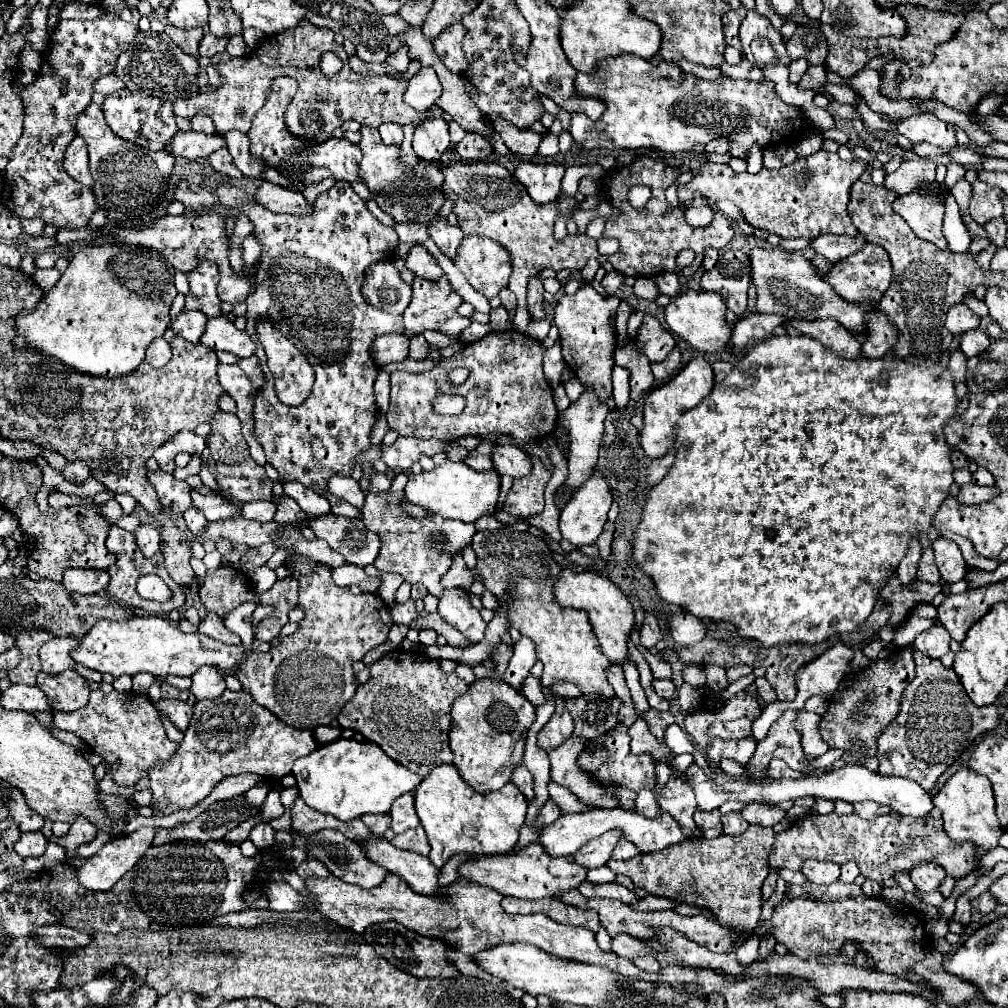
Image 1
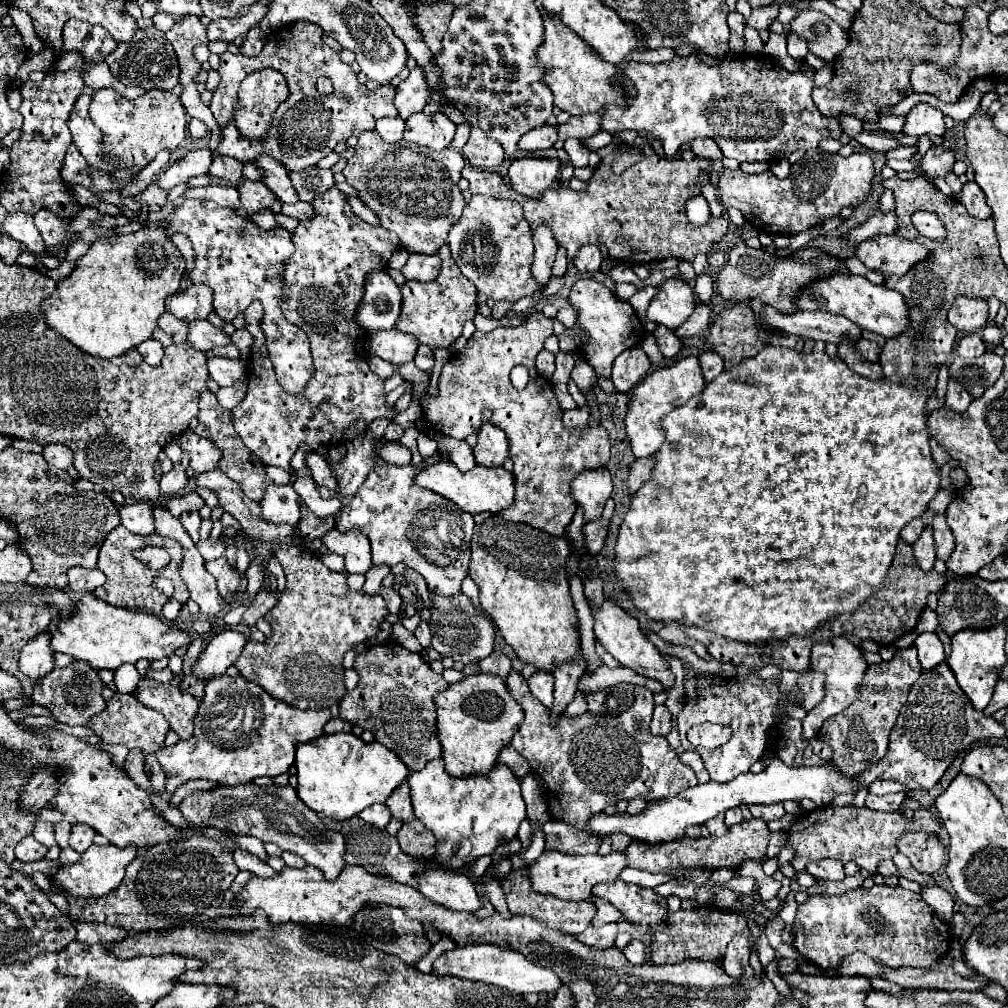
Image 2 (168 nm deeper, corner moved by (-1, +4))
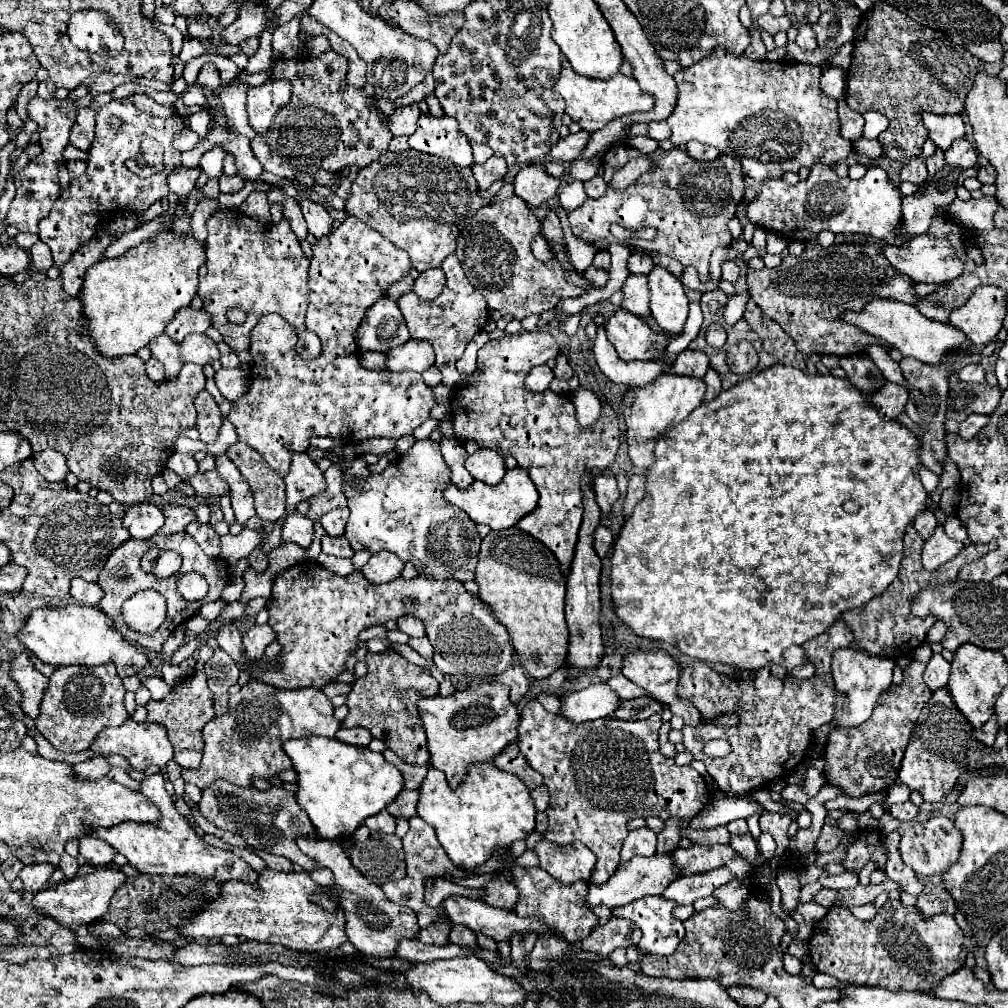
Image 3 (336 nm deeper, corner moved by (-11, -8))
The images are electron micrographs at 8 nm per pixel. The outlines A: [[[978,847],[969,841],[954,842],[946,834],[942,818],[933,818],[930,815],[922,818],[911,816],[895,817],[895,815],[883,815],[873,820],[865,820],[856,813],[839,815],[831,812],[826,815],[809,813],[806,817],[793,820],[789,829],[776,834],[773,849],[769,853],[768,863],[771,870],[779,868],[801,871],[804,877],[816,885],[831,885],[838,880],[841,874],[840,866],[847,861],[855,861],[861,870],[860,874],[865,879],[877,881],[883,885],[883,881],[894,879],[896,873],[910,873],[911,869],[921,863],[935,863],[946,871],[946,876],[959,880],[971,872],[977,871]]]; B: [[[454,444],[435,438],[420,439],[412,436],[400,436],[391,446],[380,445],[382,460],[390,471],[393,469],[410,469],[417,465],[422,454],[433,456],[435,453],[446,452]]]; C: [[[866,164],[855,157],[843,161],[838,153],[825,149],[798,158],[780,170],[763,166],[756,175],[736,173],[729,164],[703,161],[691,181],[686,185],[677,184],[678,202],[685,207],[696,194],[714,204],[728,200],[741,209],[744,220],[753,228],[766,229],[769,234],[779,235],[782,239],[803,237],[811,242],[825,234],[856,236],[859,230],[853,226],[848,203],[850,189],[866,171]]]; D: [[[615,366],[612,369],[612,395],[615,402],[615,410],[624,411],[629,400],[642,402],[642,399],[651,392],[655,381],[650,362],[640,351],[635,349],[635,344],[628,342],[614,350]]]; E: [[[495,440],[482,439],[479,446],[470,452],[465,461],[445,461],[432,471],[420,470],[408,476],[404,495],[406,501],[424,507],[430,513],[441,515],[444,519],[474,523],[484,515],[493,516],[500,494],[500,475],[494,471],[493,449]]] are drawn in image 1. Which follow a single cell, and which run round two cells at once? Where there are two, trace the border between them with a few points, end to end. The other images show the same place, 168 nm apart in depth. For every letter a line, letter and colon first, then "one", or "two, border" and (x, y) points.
A: two, border (840, 865), (828, 860), (809, 858), (802, 863), (800, 870)
B: one
C: one
D: two, border (616, 365), (622, 366), (628, 372), (630, 399)
E: two, border (464, 461), (472, 468), (478, 470), (493, 470)

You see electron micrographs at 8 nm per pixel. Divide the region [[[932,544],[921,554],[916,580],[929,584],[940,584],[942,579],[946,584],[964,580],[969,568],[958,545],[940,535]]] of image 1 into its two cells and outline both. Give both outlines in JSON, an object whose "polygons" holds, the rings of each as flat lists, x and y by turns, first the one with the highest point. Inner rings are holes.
{"polygons":[[[940,535,932,544,936,565,943,581,950,584,964,580,969,568,958,545]],[[929,547,921,554,921,560,916,571,916,580,929,584,940,584,942,580,932,547]]]}

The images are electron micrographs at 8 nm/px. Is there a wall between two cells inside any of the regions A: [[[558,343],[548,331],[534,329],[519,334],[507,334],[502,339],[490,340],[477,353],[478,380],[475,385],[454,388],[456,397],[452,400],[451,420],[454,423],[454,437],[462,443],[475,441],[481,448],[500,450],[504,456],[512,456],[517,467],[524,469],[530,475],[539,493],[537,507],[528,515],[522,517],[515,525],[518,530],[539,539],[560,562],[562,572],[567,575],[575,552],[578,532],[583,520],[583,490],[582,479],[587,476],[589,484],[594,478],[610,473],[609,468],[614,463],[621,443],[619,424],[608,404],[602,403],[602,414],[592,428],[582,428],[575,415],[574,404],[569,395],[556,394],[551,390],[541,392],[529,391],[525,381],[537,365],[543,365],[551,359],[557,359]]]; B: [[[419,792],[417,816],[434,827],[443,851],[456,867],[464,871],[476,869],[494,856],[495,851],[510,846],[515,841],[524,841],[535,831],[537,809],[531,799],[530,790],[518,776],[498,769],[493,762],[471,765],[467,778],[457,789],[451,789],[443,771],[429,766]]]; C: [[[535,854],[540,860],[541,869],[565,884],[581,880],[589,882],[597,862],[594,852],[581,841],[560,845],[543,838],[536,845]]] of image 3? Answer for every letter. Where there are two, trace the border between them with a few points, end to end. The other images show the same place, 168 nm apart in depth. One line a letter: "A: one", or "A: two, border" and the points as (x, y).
A: one
B: one
C: one

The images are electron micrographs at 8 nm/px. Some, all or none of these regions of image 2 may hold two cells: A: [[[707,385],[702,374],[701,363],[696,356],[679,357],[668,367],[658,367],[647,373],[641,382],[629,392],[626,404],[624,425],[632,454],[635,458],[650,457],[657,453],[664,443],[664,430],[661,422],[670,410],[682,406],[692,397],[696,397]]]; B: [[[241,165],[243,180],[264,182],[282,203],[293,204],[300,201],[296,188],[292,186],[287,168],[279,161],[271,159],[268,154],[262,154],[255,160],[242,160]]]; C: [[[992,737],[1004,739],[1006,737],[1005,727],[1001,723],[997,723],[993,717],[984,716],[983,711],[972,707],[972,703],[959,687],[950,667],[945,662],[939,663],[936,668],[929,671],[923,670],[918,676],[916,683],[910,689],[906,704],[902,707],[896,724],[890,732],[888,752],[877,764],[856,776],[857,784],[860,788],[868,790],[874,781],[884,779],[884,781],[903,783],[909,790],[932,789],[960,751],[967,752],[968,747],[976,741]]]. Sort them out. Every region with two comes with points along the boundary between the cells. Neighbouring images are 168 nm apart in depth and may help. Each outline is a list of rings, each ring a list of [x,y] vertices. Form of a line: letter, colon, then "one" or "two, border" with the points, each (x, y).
A: one
B: two, border (255, 160), (255, 163), (264, 172), (262, 175), (263, 181)
C: one

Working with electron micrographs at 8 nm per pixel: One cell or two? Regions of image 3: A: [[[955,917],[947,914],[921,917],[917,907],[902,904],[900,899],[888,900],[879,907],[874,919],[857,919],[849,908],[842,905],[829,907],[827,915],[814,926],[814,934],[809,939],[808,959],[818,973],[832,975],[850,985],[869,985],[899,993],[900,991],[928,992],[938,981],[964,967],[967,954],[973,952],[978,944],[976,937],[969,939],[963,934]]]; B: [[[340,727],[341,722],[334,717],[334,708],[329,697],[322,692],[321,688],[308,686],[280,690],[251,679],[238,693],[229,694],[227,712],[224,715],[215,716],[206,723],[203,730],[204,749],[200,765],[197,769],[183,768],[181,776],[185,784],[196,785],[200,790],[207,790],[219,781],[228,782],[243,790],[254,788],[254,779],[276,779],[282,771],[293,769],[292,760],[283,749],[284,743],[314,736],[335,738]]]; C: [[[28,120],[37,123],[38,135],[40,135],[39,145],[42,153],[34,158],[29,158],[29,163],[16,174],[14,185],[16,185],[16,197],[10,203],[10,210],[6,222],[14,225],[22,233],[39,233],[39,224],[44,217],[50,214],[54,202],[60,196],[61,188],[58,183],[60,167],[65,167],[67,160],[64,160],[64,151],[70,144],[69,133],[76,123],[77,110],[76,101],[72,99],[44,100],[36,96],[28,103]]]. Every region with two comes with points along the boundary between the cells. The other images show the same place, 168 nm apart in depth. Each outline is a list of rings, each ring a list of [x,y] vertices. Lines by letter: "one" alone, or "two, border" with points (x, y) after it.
A: one
B: one
C: one

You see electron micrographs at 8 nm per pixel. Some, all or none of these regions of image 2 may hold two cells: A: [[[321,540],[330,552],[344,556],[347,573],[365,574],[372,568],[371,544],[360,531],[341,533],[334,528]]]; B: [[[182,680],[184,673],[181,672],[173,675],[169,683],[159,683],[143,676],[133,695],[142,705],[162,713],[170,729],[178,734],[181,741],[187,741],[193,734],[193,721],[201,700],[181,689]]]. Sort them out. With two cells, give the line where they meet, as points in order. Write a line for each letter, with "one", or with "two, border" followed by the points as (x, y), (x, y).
A: one
B: one

